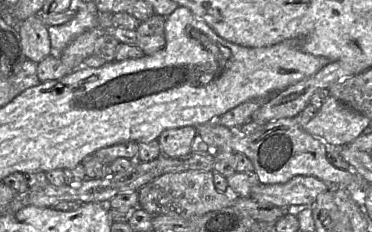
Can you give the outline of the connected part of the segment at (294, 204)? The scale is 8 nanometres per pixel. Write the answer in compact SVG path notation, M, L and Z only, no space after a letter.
M295 176L284 184L257 183L248 198L298 212L312 206L318 195L329 189L329 184L315 177Z

